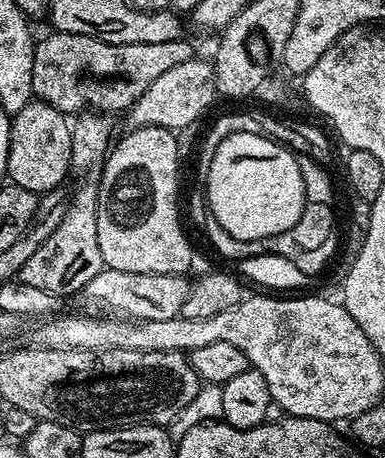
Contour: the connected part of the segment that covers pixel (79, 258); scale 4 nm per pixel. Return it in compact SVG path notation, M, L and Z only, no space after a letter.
M83 113L74 120L71 128L71 170L72 176L79 178L79 184L69 195L61 225L25 261L25 269L17 277L18 282L33 285L37 289L45 289L60 297L68 297L74 293L82 292L83 287L97 273L103 270L101 245L97 245L97 201L99 200L99 179L103 175L103 162L107 152L113 145L111 139L111 123L106 114Z

